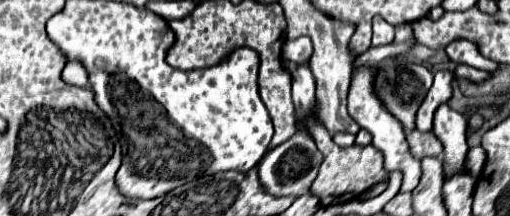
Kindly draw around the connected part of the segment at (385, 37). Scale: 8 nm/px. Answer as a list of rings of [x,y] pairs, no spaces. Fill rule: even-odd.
[[[375,17],[373,19],[373,47],[377,47],[377,45],[387,45],[387,43],[391,43],[393,41],[393,25],[389,25],[389,23],[385,23],[381,17]]]

